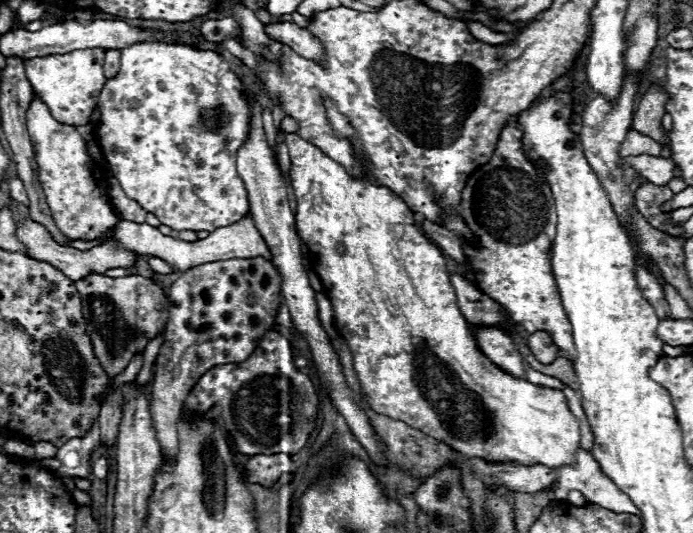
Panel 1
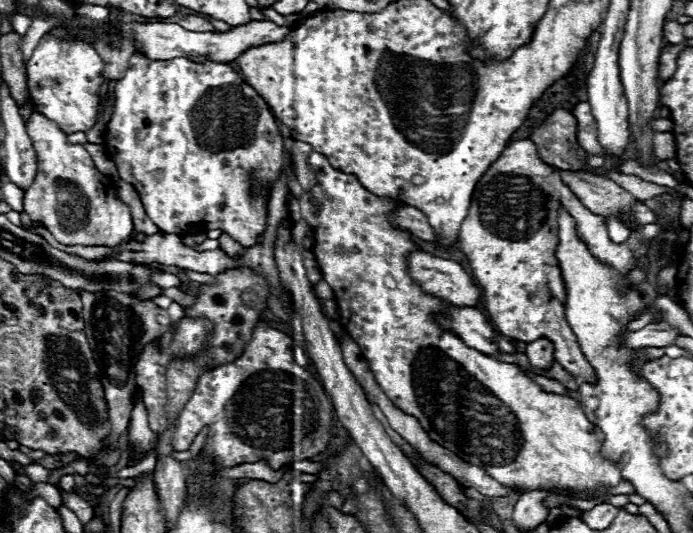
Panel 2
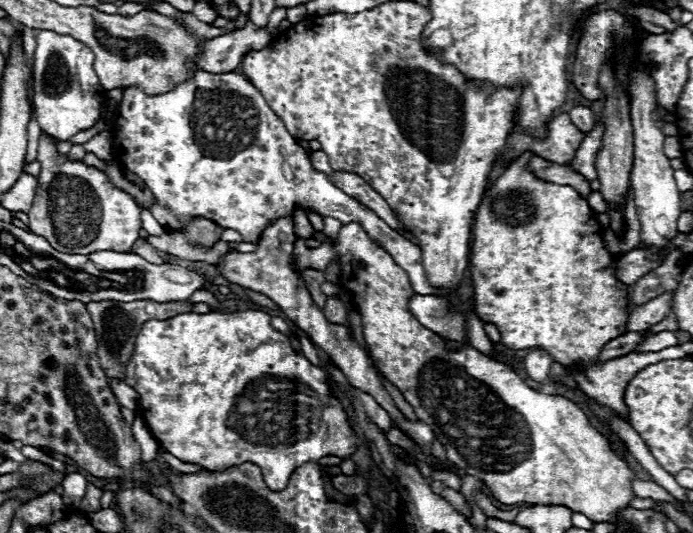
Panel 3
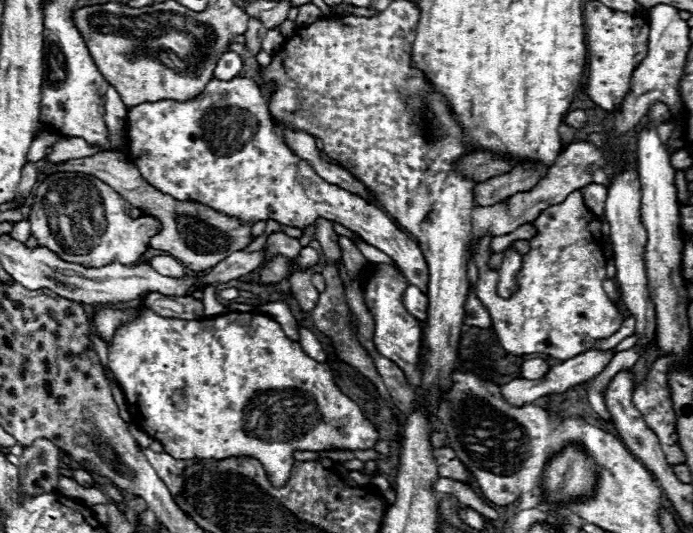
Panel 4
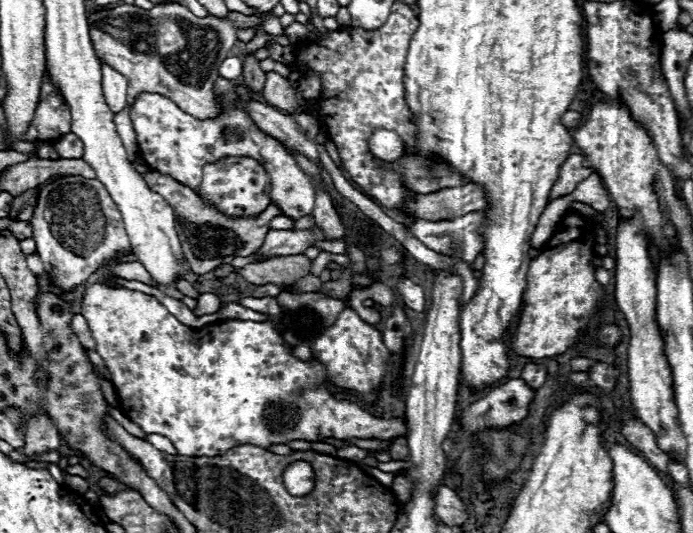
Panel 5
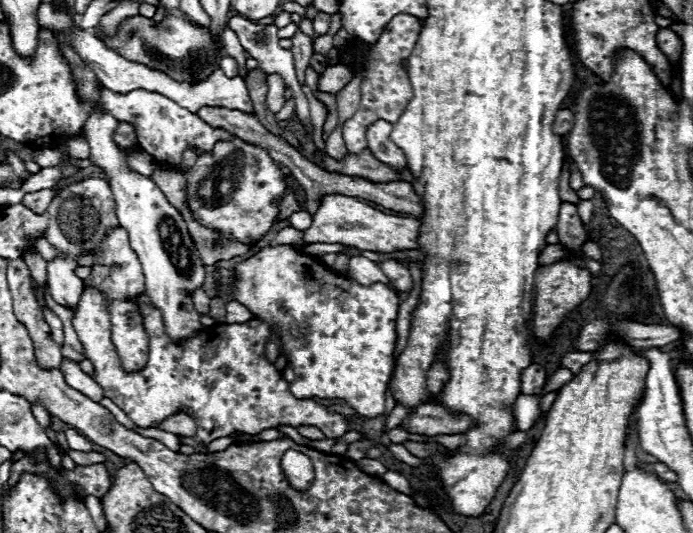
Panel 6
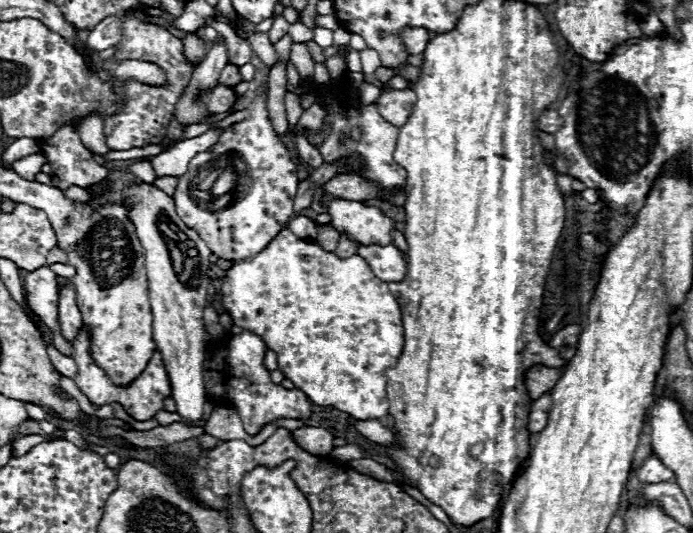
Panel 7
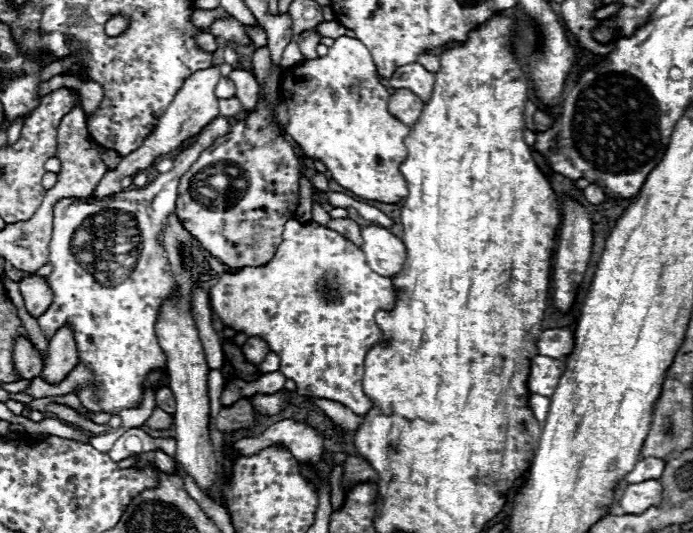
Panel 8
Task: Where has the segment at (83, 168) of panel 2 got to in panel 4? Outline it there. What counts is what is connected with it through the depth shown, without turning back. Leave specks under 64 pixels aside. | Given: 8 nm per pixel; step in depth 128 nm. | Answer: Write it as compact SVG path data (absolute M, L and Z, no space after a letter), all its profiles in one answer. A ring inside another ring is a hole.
M50 174L46 180L42 180L42 184L36 186L32 196L34 204L28 212L32 236L38 240L38 244L48 246L68 262L104 266L112 260L120 260L122 264L132 264L150 248L150 238L158 234L158 228L162 228L156 218L128 216L128 200L92 174Z

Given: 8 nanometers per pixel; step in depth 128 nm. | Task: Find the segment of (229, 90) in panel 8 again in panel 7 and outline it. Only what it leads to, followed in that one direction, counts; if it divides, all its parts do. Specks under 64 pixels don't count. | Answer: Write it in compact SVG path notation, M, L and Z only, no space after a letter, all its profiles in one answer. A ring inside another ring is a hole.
M226 64L220 72L220 84L226 84L226 86L236 86L238 82L242 80L240 72L238 72L238 66L234 64Z

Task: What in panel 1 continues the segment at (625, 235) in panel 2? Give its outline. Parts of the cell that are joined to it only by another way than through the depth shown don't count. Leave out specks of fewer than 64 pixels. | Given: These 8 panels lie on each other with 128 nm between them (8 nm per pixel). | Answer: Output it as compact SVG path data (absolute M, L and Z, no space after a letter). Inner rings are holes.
M636 256L636 276L640 280L640 288L644 288L644 296L648 296L648 302L652 304L652 308L656 308L656 316L658 320L664 320L670 316L670 308L668 302L664 298L664 290L662 286L652 278L652 274L642 266L640 258Z

